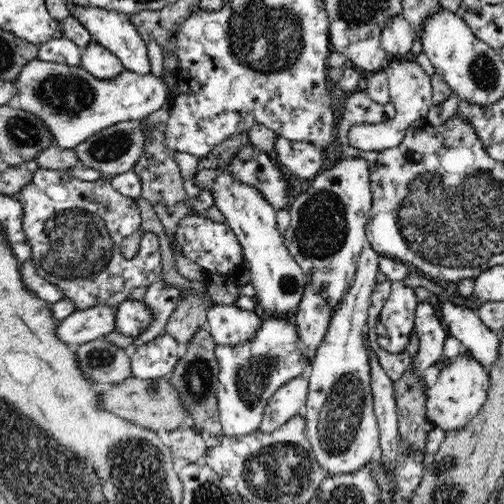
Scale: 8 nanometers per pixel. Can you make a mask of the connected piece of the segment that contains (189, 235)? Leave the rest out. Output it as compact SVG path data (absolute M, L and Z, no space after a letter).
M187 214L178 222L176 238L186 258L205 269L206 275L230 274L238 264L244 264L243 250L234 231L226 223L218 223L200 215Z

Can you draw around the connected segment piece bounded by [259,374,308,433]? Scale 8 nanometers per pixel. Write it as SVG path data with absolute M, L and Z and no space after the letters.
M299 375L282 386L269 399L268 405L264 410L262 424L259 431L272 433L279 430L292 416L307 402L308 377Z

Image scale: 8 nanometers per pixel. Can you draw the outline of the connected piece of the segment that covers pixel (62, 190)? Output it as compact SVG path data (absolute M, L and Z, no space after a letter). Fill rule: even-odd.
M39 168L33 172L32 182L24 185L19 193L12 195L23 206L23 231L31 246L31 259L37 272L65 292L77 310L86 310L98 305L116 308L129 298L133 288L148 287L160 279L159 237L154 232L144 231L140 238L139 252L130 260L122 257L122 240L140 229L140 209L136 200L114 190L111 179L99 178L86 181L72 177L67 171Z

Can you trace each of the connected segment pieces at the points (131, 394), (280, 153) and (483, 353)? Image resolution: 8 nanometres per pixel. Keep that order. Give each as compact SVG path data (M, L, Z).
M164 377L154 380L126 378L120 384L104 387L101 400L102 408L106 408L106 411L137 423L138 426L145 427L154 433L160 432L160 430L177 429L184 418L189 415L186 407L180 401L180 395L172 389L170 380Z
M280 136L275 140L273 152L277 153L277 161L282 162L286 175L300 180L316 177L325 159L313 142L292 142Z
M444 298L442 300L439 300L439 305L443 324L448 326L450 334L461 342L462 347L469 351L478 363L490 370L498 358L498 335L482 322L474 309Z

